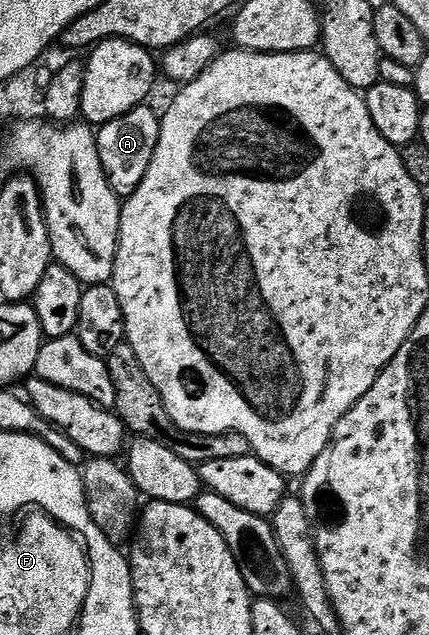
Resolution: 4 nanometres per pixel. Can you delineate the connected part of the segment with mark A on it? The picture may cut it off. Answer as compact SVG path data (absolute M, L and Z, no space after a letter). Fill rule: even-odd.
M149 104L137 106L127 112L127 116L119 116L119 120L111 120L96 131L99 160L111 188L118 196L131 195L135 188L139 188L139 184L143 184L143 176L147 176L147 168L151 168L155 148L159 144L160 131L160 117Z

